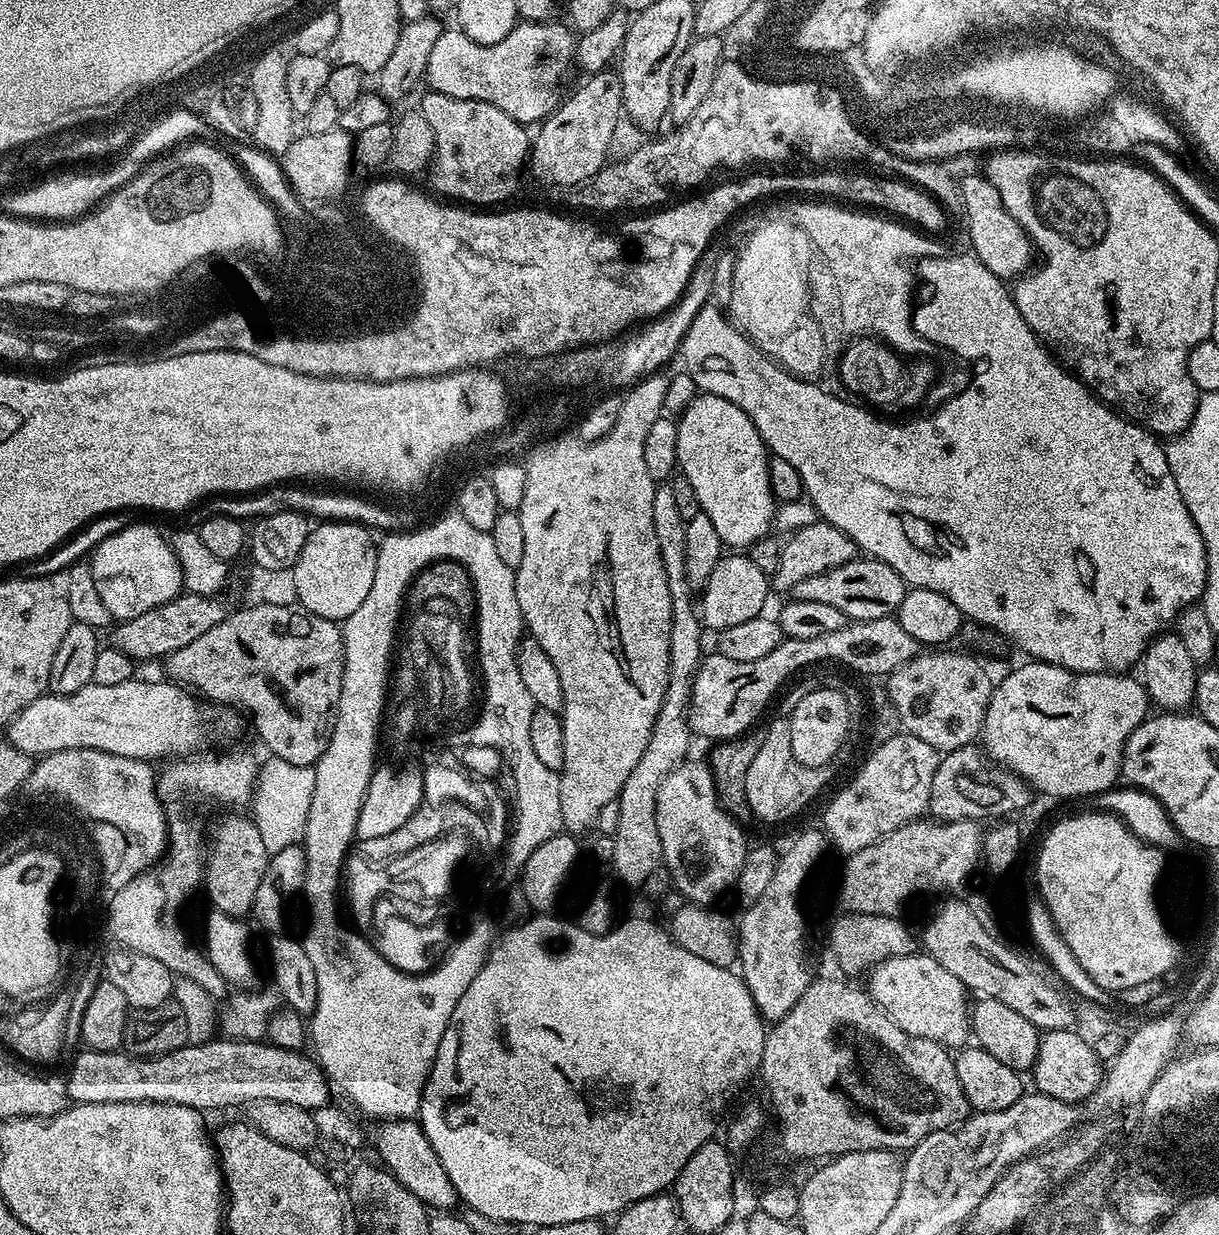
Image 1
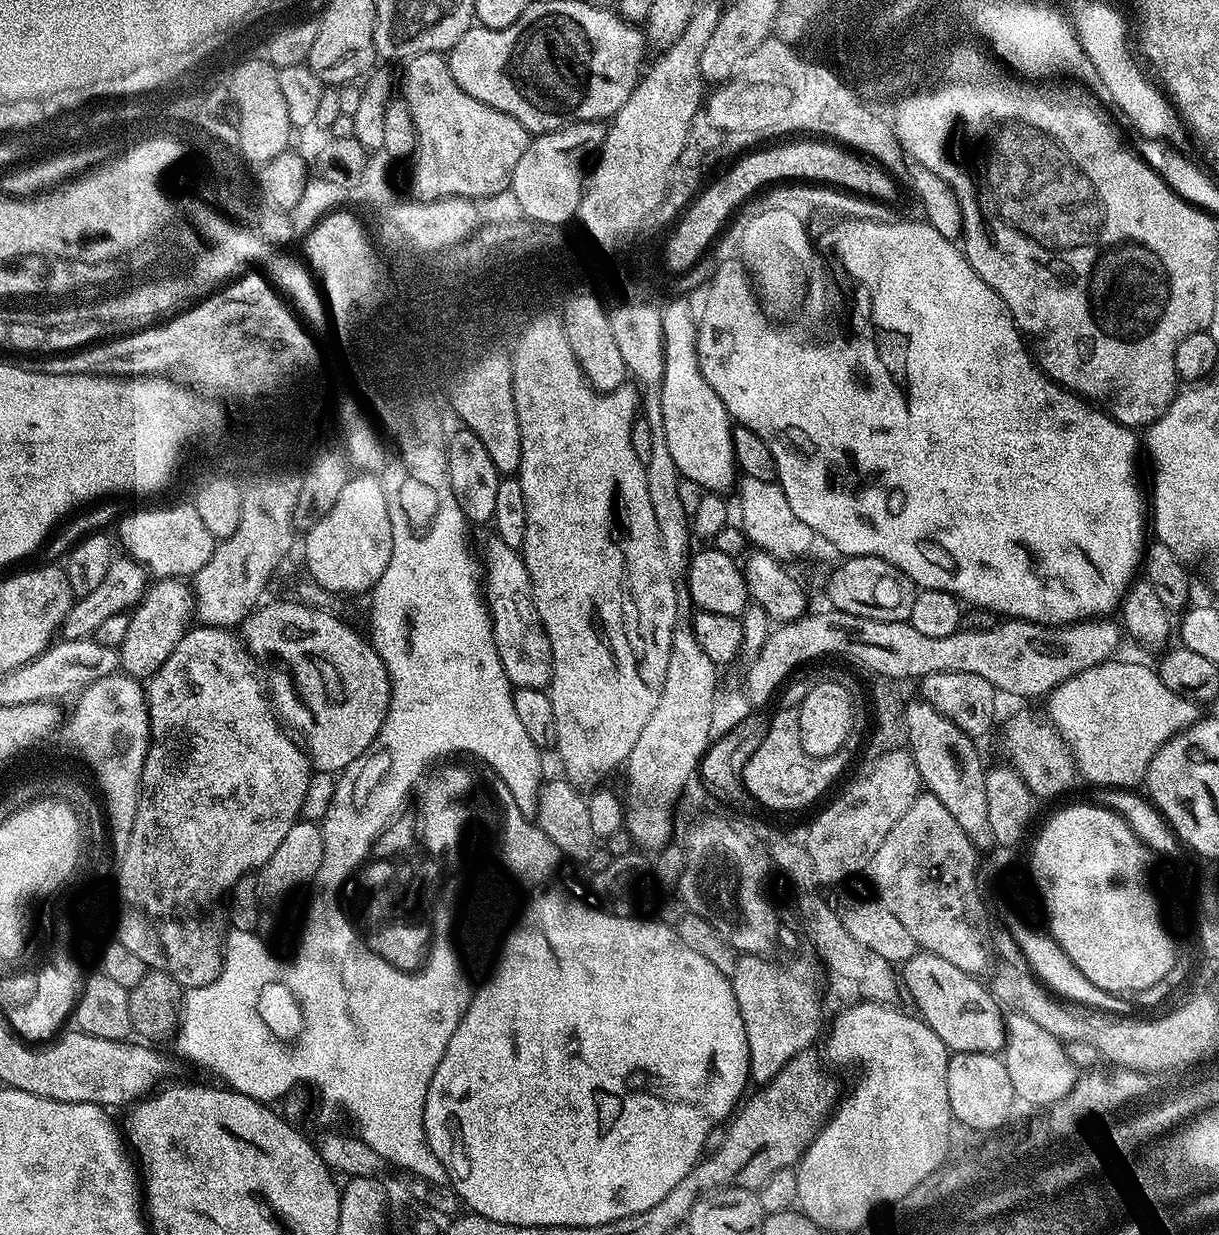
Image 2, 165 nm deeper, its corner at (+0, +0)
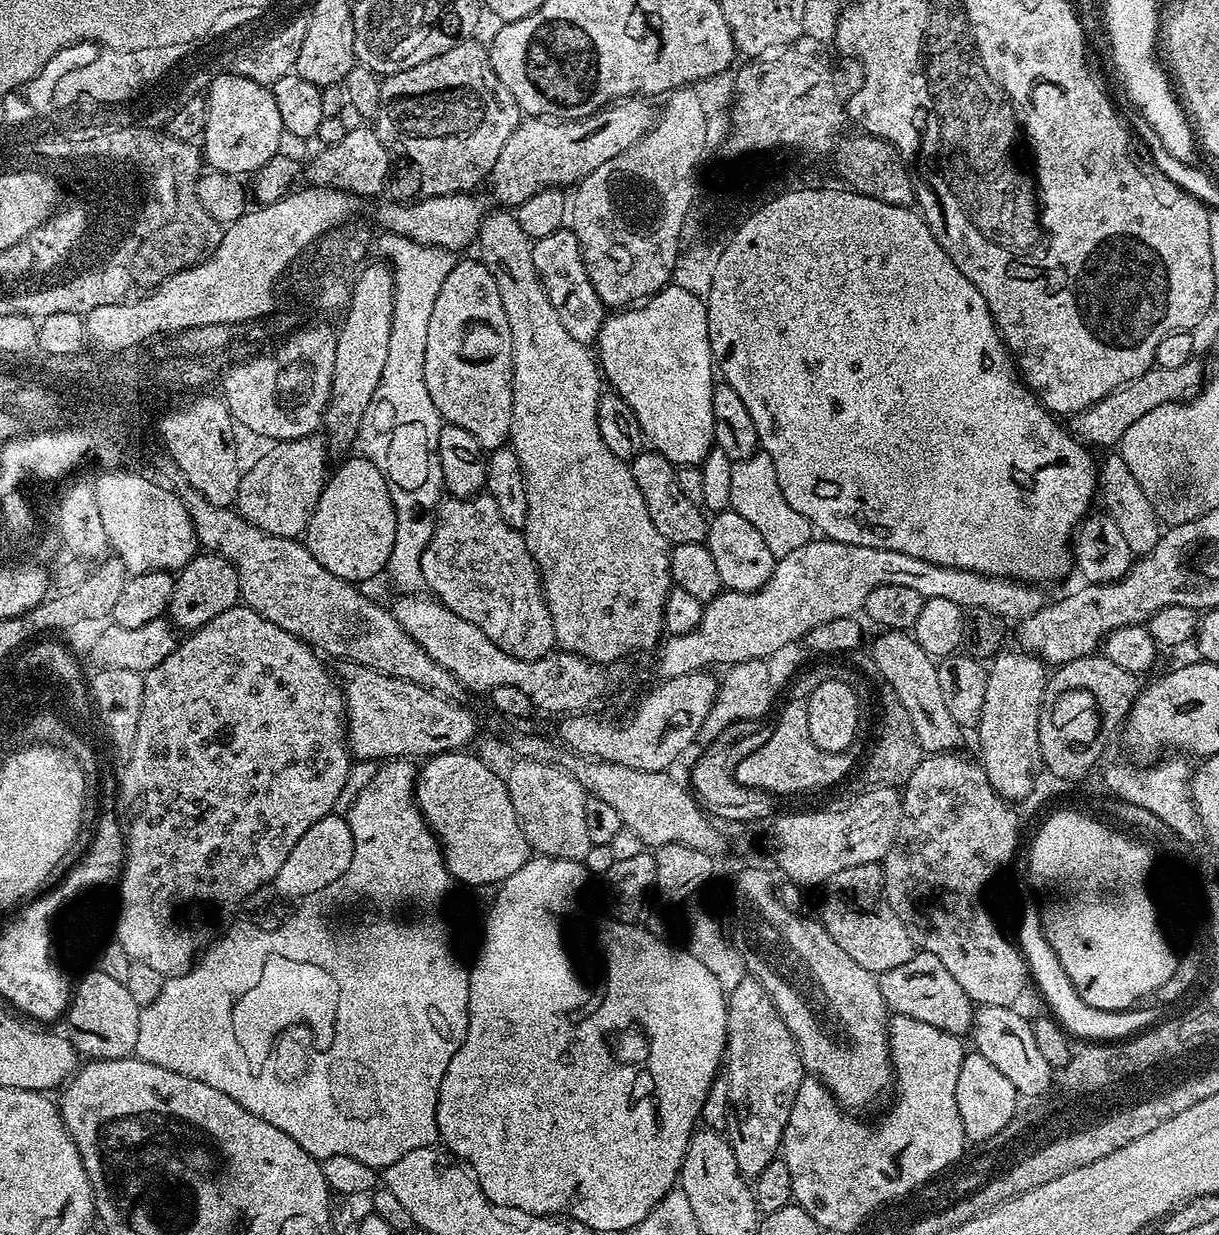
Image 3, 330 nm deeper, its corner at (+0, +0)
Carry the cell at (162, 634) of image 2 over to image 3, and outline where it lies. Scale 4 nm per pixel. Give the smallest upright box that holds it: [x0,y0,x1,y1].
[167,554,240,630]

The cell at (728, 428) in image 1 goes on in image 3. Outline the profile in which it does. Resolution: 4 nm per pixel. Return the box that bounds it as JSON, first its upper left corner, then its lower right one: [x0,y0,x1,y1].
[594,283,714,466]

